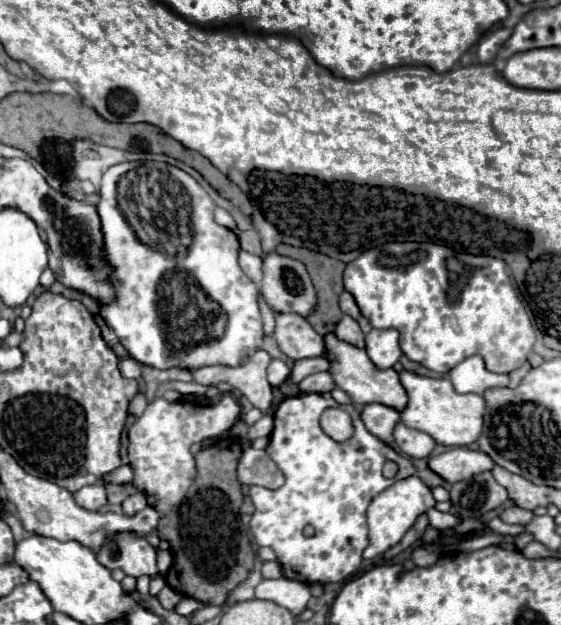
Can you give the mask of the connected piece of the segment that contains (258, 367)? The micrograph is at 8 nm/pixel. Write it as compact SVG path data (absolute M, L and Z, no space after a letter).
M257 350L243 366L231 368L231 366L207 366L195 370L195 382L213 386L219 382L229 382L233 388L237 388L255 408L261 412L267 412L271 408L271 386L267 382L267 366L271 358L267 352Z

